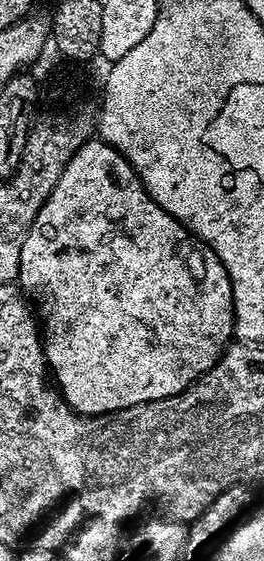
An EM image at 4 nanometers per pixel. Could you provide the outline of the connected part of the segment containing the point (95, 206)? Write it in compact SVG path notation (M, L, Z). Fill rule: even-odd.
M100 139L84 141L73 152L67 167L63 167L63 175L59 175L51 195L35 215L35 219L27 231L27 239L23 243L19 285L31 298L36 312L40 314L39 321L43 326L45 364L51 370L52 380L61 397L75 412L84 413L89 417L94 417L99 413L114 413L116 409L123 407L179 395L187 386L198 381L219 360L235 333L231 279L227 275L219 255L215 255L215 251L206 241L200 241L184 225L180 225L174 217L167 215L167 211L163 211L163 207L159 207L159 203L155 203L155 199L151 199L151 195L145 189L145 184L141 182L128 159L118 149Z

